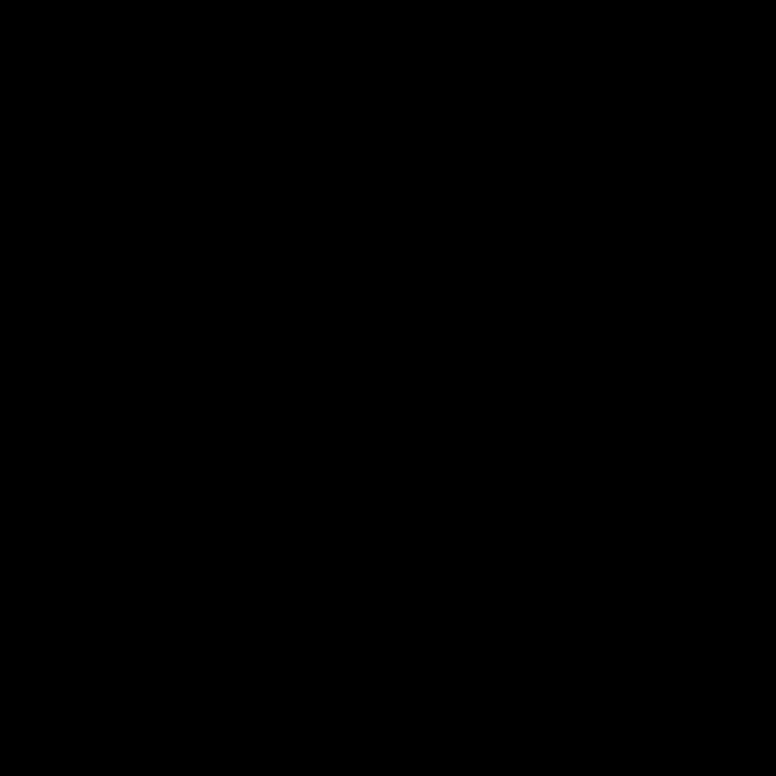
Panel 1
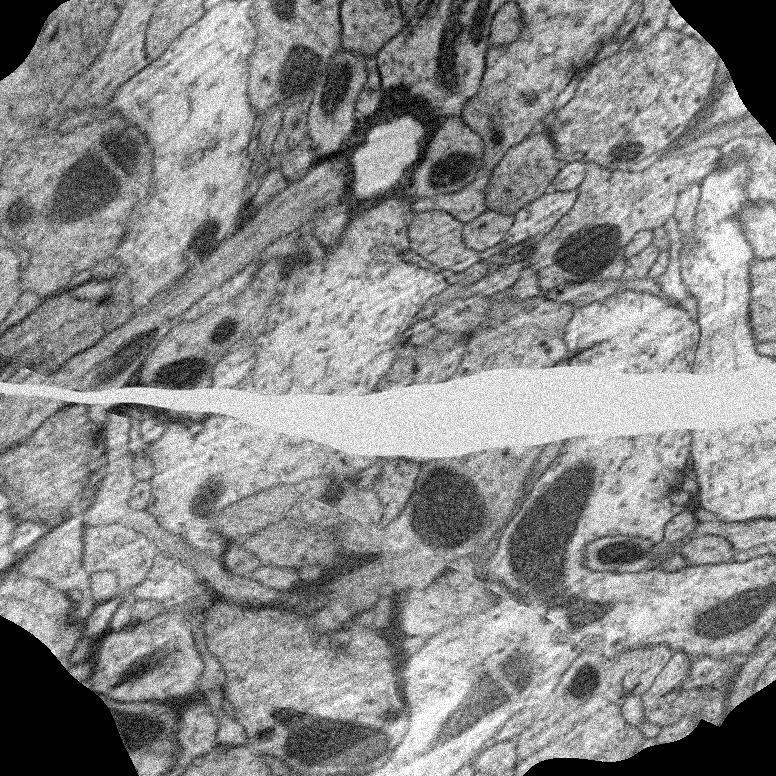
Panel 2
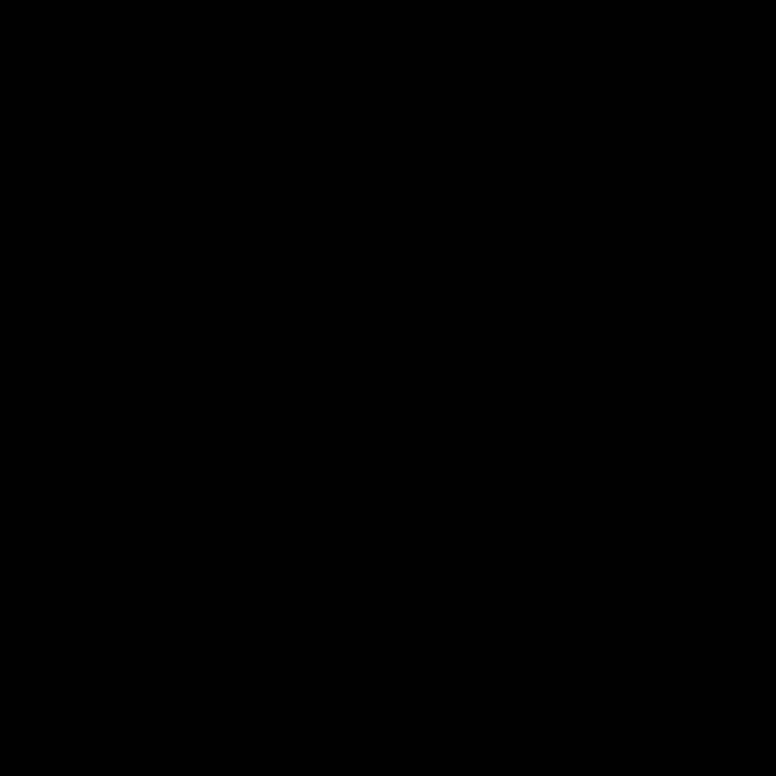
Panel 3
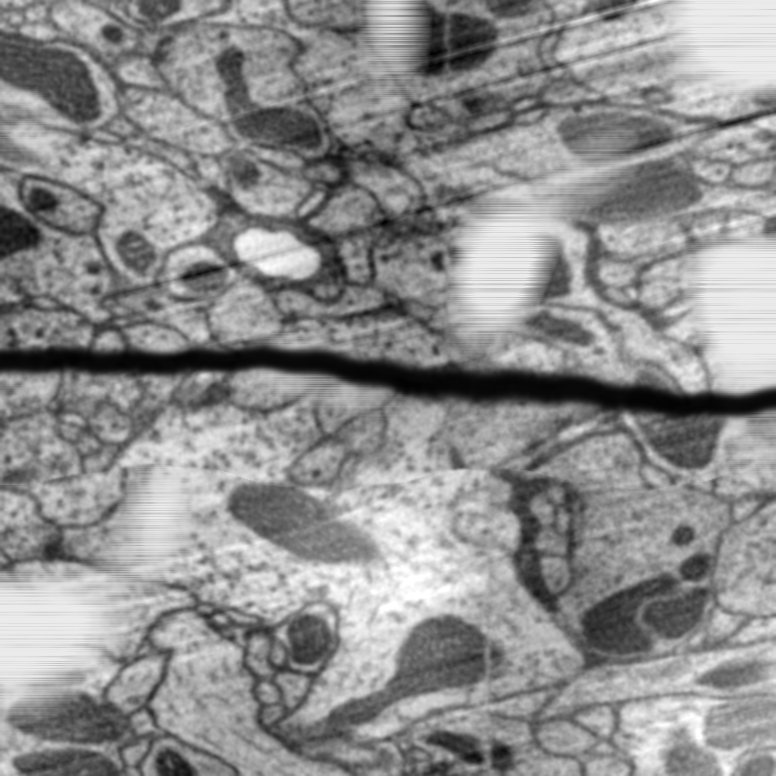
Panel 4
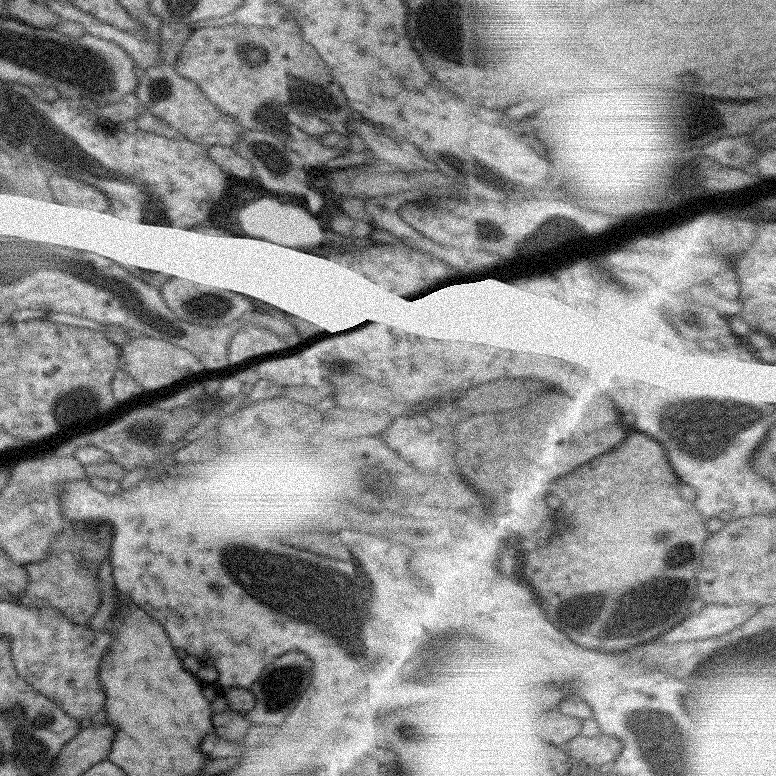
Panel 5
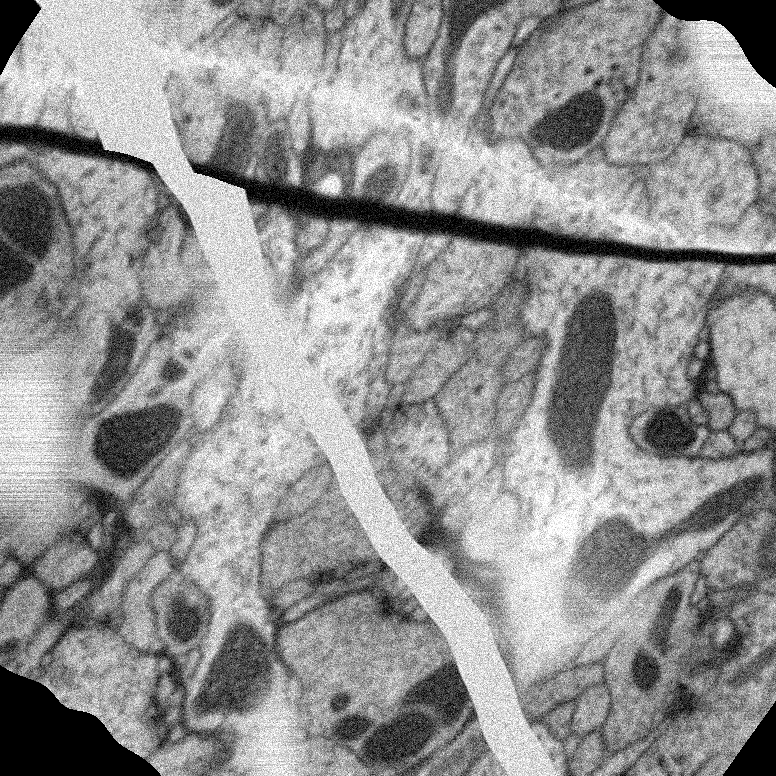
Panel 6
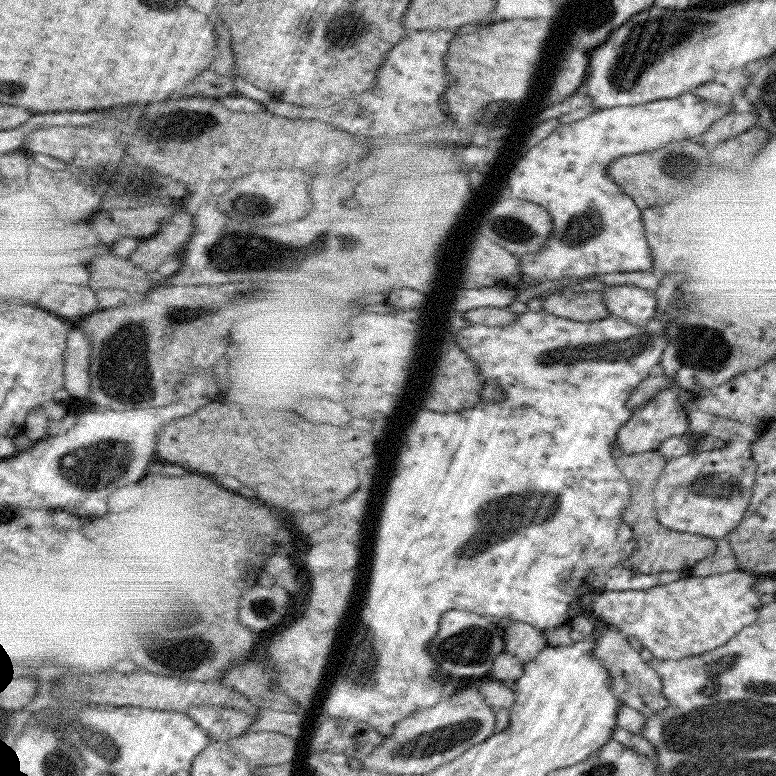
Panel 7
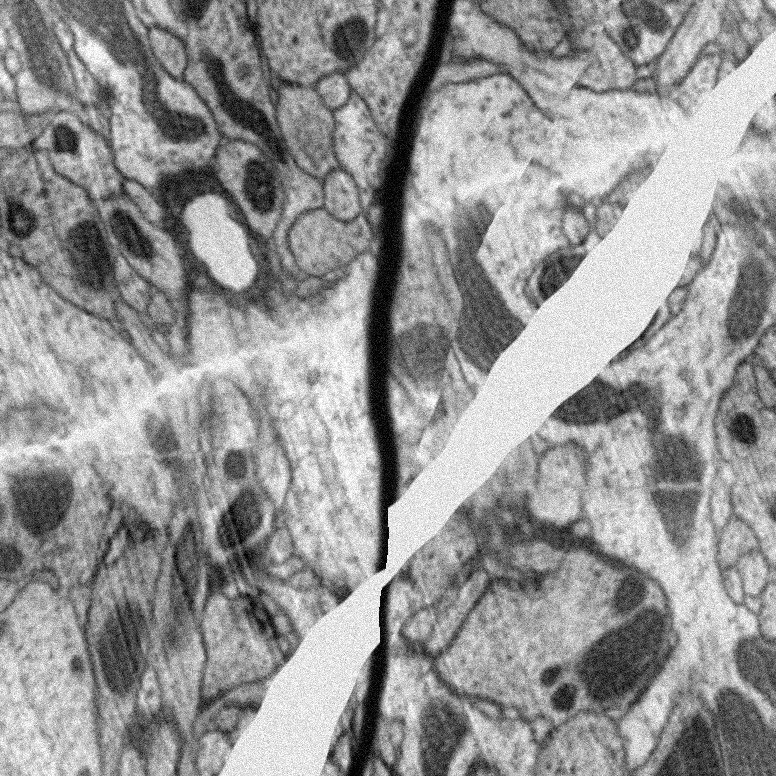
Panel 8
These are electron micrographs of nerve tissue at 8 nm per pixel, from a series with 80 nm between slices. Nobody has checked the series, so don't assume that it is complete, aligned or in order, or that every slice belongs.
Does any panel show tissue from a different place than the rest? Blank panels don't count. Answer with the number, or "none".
none

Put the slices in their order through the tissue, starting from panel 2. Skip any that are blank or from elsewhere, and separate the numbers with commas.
2, 8, 5, 6, 4, 7

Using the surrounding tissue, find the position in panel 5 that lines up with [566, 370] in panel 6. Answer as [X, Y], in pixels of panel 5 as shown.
[290, 566]

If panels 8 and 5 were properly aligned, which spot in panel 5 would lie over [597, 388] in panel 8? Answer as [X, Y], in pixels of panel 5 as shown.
[347, 644]

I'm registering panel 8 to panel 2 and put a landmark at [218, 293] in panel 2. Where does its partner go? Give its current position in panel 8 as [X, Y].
[204, 453]

